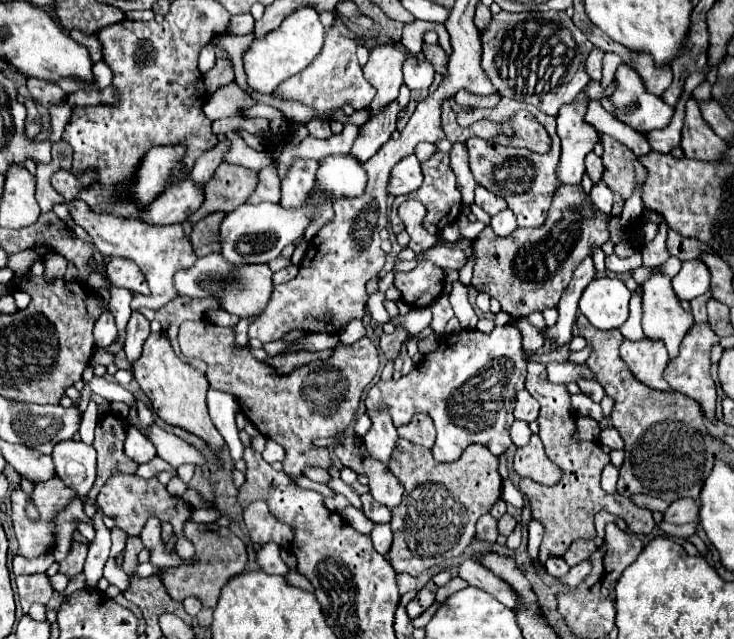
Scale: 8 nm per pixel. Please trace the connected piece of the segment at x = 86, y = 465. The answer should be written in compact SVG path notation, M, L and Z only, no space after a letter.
M69 439L57 443L51 457L55 461L57 477L63 479L67 487L77 491L83 503L87 503L87 491L95 481L95 447Z

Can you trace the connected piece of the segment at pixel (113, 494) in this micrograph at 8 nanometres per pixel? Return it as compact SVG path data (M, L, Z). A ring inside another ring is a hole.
M115 473L101 489L101 493L97 497L97 505L99 505L99 509L103 509L103 513L107 517L111 517L115 521L115 527L123 529L127 535L133 535L133 537L141 535L141 529L145 527L149 517L157 517L159 521L169 521L177 533L177 545L175 545L177 555L181 559L191 559L195 555L193 543L183 535L183 525L191 519L191 507L187 507L187 503L181 497L169 495L167 489L157 481L157 477L139 479L137 475Z

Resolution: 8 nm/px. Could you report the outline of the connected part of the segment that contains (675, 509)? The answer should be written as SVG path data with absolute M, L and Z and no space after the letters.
M679 499L665 511L669 523L695 523L699 521L699 499Z

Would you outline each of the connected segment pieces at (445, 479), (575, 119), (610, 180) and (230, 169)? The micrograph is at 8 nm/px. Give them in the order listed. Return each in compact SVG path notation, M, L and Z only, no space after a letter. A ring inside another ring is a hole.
M399 437L399 443L395 445L395 451L391 453L391 463L389 469L393 471L393 475L399 477L399 481L405 485L405 493L403 493L403 503L399 507L395 507L393 511L393 519L391 519L391 529L393 529L393 547L389 551L389 561L393 565L393 569L397 573L409 573L411 577L417 577L425 565L427 559L457 559L461 557L467 547L471 545L473 537L475 537L475 523L479 521L481 515L489 513L489 509L493 507L493 503L501 497L501 475L497 471L499 459L495 455L491 455L491 451L487 451L487 447L481 445L469 445L463 455L459 457L459 461L453 463L439 463L433 459L431 449L421 447L411 443L409 439ZM407 541L425 541L425 557L415 555Z
M579 93L577 99L569 105L563 105L557 115L557 135L561 137L561 159L557 175L561 183L581 183L581 177L585 173L583 159L599 141L595 127L583 121L587 103L589 97L585 93Z
M601 133L601 143L605 147L603 181L613 191L617 191L623 201L627 201L633 195L635 187L645 183L647 169L637 161L637 157L633 155L633 151L629 147L619 143L611 135Z
M221 163L215 177L205 187L203 207L191 215L191 223L197 223L211 211L233 211L243 205L257 187L257 173L231 163Z

